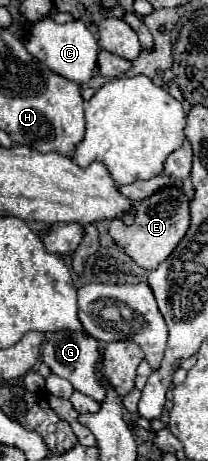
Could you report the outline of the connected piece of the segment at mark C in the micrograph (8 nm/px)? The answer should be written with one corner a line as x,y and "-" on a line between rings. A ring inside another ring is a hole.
42,18
28,26
28,32
20,36
20,42
24,48
38,58
42,64
46,64
52,72
76,82
84,84
90,80
90,76
96,72
96,58
98,58
98,42
88,32
86,24
82,20
72,20
68,24
58,24
52,18

